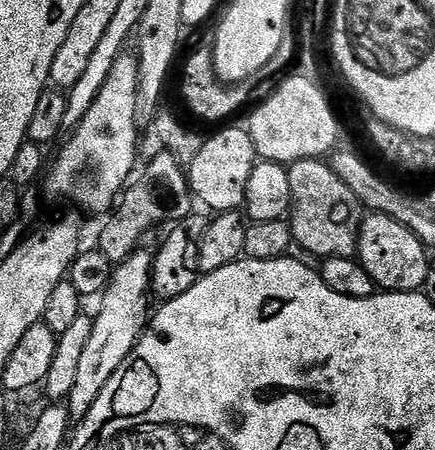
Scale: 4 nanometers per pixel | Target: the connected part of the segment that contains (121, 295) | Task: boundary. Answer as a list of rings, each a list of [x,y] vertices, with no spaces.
[[[140,249],[134,251],[124,263],[118,264],[111,272],[111,280],[107,283],[107,287],[103,290],[101,298],[98,300],[99,312],[94,312],[93,318],[93,334],[89,336],[89,342],[85,344],[85,350],[79,358],[77,374],[73,389],[69,393],[69,397],[65,401],[67,414],[72,420],[78,421],[86,417],[89,409],[93,409],[97,397],[101,397],[101,389],[105,389],[105,385],[109,385],[109,377],[113,377],[113,373],[117,373],[117,369],[121,365],[121,361],[125,361],[125,357],[129,357],[129,353],[134,349],[135,344],[143,338],[145,328],[149,323],[149,311],[147,315],[147,299],[151,295],[151,261],[153,255],[149,250]]]

